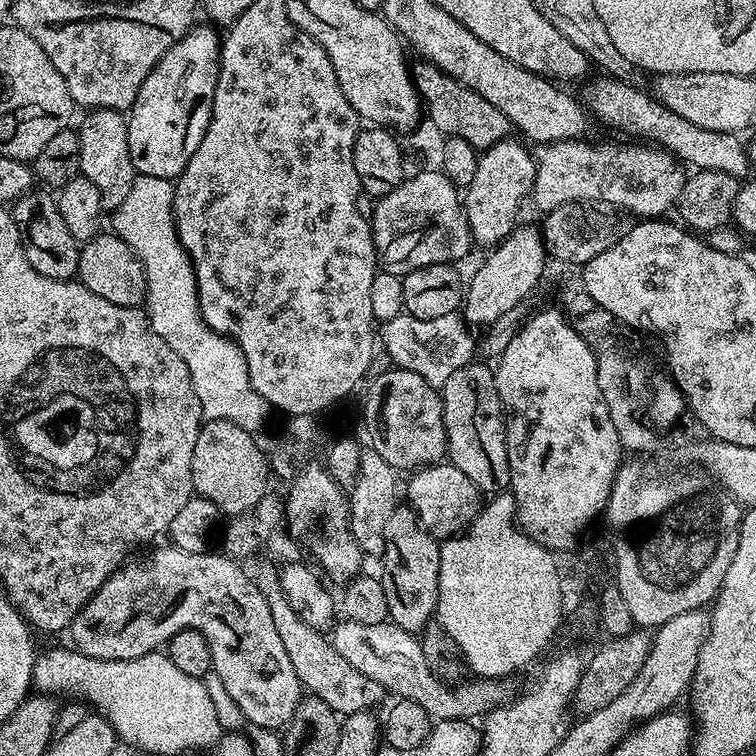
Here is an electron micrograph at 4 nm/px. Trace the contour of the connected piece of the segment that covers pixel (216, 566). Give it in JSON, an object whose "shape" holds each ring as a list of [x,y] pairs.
{"shape":[[[167,546],[168,548],[156,548],[153,550],[149,556],[144,556],[141,560],[136,560],[137,558],[129,559],[127,562],[120,565],[119,570],[114,573],[110,578],[106,578],[106,582],[102,582],[102,586],[96,591],[93,596],[86,602],[86,606],[82,606],[82,610],[80,613],[72,619],[72,626],[70,629],[70,635],[72,635],[71,643],[74,645],[74,648],[82,653],[82,655],[88,655],[90,658],[94,659],[132,659],[139,658],[142,655],[150,654],[151,652],[155,652],[157,650],[163,649],[165,645],[167,645],[168,641],[174,638],[174,634],[178,634],[179,632],[185,632],[186,630],[194,630],[198,634],[202,634],[202,638],[206,638],[206,642],[210,646],[210,658],[212,659],[212,672],[214,676],[217,676],[220,679],[220,684],[224,687],[224,692],[229,696],[230,699],[236,703],[236,708],[241,712],[242,715],[245,716],[246,719],[249,720],[252,724],[257,724],[260,728],[278,728],[278,730],[283,729],[293,720],[293,716],[296,715],[296,708],[301,704],[302,699],[302,685],[300,679],[298,678],[298,674],[294,674],[294,666],[290,666],[290,657],[287,656],[286,650],[282,646],[282,642],[278,639],[278,629],[274,626],[274,617],[270,615],[270,606],[266,606],[266,598],[262,598],[262,594],[258,590],[258,586],[256,585],[255,579],[251,575],[248,576],[243,572],[242,569],[239,568],[241,566],[235,559],[232,559],[231,556],[225,554],[218,554],[215,556],[215,551],[209,550],[207,552],[187,552],[186,550],[182,550],[181,548],[177,548],[175,546]]]}

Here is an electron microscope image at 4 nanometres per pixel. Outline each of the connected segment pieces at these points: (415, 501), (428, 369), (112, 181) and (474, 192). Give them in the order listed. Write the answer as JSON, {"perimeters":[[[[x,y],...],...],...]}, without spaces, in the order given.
{"perimeters":[[[[450,462],[430,464],[426,468],[413,471],[412,476],[406,480],[406,500],[416,511],[420,524],[436,537],[437,541],[443,542],[451,536],[459,536],[472,523],[482,507],[482,493],[458,466]]],[[[404,312],[394,319],[385,321],[381,328],[378,332],[380,344],[390,356],[390,362],[395,367],[421,374],[426,378],[426,382],[436,387],[444,385],[446,378],[450,378],[454,370],[462,370],[462,366],[473,363],[478,352],[474,336],[472,340],[473,329],[463,315],[456,312],[428,320],[416,319]]],[[[98,108],[89,111],[85,116],[88,117],[78,125],[80,175],[94,182],[94,186],[98,186],[105,213],[111,214],[118,206],[122,206],[122,202],[126,202],[126,194],[130,194],[130,186],[138,175],[130,158],[128,121],[123,111],[114,108]]],[[[513,139],[499,143],[480,152],[478,170],[474,182],[470,182],[462,196],[464,213],[468,219],[472,239],[477,245],[495,246],[518,226],[520,207],[532,195],[532,183],[536,177],[537,157],[528,153],[529,145]]]]}

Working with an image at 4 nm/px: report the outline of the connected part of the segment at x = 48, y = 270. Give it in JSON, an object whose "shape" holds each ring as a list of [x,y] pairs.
{"shape":[[[33,190],[20,197],[10,208],[14,222],[20,231],[22,246],[30,266],[46,278],[71,280],[76,276],[80,261],[81,245],[70,234],[66,222],[62,222],[59,203],[48,190]]]}

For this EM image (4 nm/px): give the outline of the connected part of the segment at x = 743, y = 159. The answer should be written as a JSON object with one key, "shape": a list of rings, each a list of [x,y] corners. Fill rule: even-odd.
{"shape":[[[600,76],[592,83],[584,97],[587,107],[598,119],[634,134],[637,139],[645,140],[671,152],[677,159],[695,169],[722,170],[732,177],[744,180],[752,171],[747,147],[739,135],[723,134],[721,131],[705,130],[679,117],[653,95],[632,86],[633,83],[609,76]],[[741,140],[741,142],[740,142]]]}

